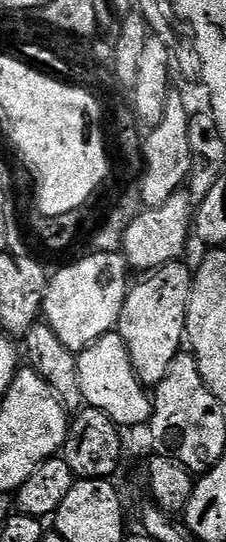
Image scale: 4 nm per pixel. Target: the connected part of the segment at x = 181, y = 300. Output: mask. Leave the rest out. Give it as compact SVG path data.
M177 260L143 277L139 286L129 287L116 333L122 337L136 376L147 388L157 388L168 376L172 360L183 349L186 337L186 309L190 299L191 267Z

